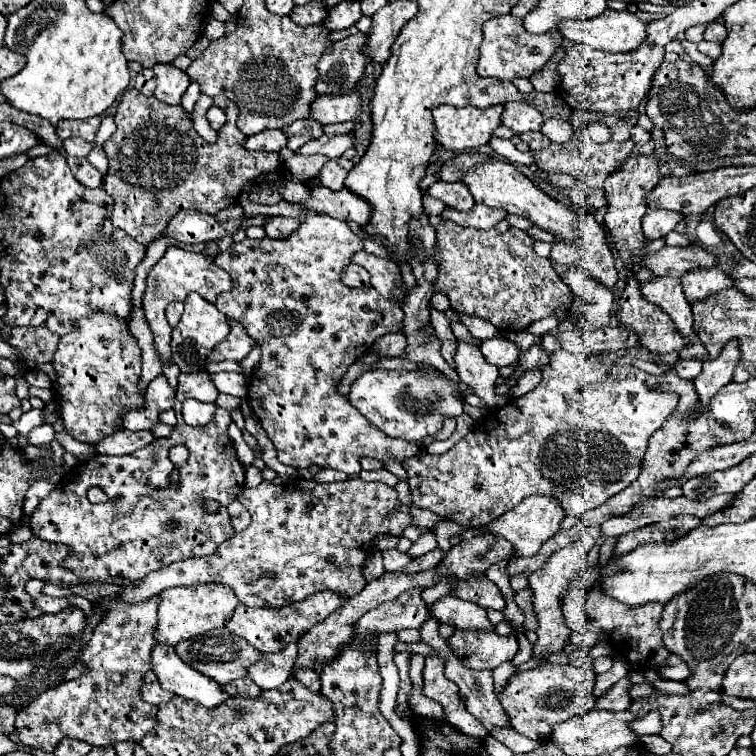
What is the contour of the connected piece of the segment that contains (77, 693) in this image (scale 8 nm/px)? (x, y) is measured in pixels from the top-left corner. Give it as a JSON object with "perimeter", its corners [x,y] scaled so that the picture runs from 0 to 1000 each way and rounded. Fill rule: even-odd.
{"perimeter":[[[210,790],[192,795],[187,800],[144,800],[142,816],[126,829],[120,848],[112,853],[104,877],[115,882],[115,888],[99,901],[81,903],[78,909],[65,909],[54,917],[41,933],[30,935],[20,951],[20,970],[12,978],[22,985],[38,991],[54,991],[70,996],[75,983],[86,975],[112,980],[126,988],[144,988],[157,980],[179,980],[184,983],[205,959],[208,959],[208,933],[197,933],[184,922],[184,906],[189,906],[189,893],[200,888],[200,858],[205,856],[205,845],[200,843],[205,832]]]}

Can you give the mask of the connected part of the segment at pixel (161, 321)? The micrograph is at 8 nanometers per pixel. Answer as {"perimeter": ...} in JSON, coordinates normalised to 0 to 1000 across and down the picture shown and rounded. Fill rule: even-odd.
{"perimeter":[[[221,327],[218,337],[208,345],[208,351],[202,351],[194,361],[194,382],[189,388],[189,411],[202,446],[205,446],[205,462],[213,478],[226,478],[228,464],[224,464],[224,454],[226,454],[228,434],[221,427],[218,419],[218,406],[226,398],[245,398],[245,393],[253,385],[261,385],[266,393],[271,393],[274,398],[284,401],[284,393],[295,385],[306,382],[306,366],[303,361],[298,361],[295,356],[284,353],[279,340],[271,340],[266,335],[250,335],[242,332],[237,327]],[[216,414],[216,421],[213,419]]]}

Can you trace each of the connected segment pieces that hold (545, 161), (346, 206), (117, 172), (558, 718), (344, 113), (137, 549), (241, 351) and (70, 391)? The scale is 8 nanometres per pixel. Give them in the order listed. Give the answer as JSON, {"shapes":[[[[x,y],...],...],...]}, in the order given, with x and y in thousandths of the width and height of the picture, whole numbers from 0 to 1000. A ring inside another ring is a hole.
{"shapes":[[[[766,144],[758,147],[758,152],[755,152],[755,157],[753,157],[753,163],[758,165],[758,184],[755,184],[753,189],[729,189],[726,194],[721,194],[721,197],[716,197],[716,200],[705,200],[708,216],[710,216],[710,221],[713,221],[710,234],[721,239],[721,237],[726,237],[724,229],[747,229],[747,231],[755,231],[755,234],[761,234],[763,245],[761,245],[758,250],[742,250],[739,245],[731,245],[737,255],[747,258],[763,276],[782,276],[782,279],[787,279],[787,276],[800,274],[803,266],[800,266],[800,253],[798,253],[795,245],[798,245],[798,239],[806,234],[806,229],[813,226],[819,218],[819,213],[827,213],[827,210],[835,205],[835,197],[837,197],[840,189],[835,187],[832,173],[835,173],[835,168],[843,163],[843,157],[845,157],[845,147],[843,147],[843,144],[835,147],[835,149],[829,147],[827,155],[803,152],[798,163],[806,165],[811,181],[808,181],[808,187],[803,187],[803,189],[798,189],[798,192],[790,192],[790,189],[779,187],[779,184],[771,179],[771,168],[774,168],[776,160],[795,160],[792,152],[784,149],[784,147],[766,147]]],[[[417,247],[406,266],[396,269],[398,274],[417,279],[419,284],[435,284],[451,292],[467,292],[472,298],[483,298],[491,271],[485,271],[478,261],[470,261],[464,253],[451,250],[448,255],[438,255],[427,247]]],[[[179,115],[160,126],[152,149],[155,173],[136,189],[144,213],[136,250],[149,261],[149,298],[187,324],[210,316],[234,279],[261,276],[284,284],[308,271],[319,258],[321,242],[340,242],[345,234],[374,229],[366,202],[321,197],[324,179],[311,165],[316,144],[308,134],[287,126],[282,139],[295,142],[300,163],[290,173],[290,187],[279,192],[258,176],[239,139],[216,139]]],[[[716,880],[676,893],[671,906],[660,917],[660,927],[668,943],[673,946],[681,967],[687,967],[700,978],[718,980],[729,970],[734,956],[750,954],[758,946],[779,943],[787,938],[784,906],[787,906],[787,888],[779,882]]],[[[472,120],[459,123],[459,128],[419,128],[411,136],[409,157],[435,165],[435,163],[454,163],[467,160],[478,149],[478,128]]],[[[274,491],[239,493],[234,504],[234,528],[229,536],[234,562],[224,578],[200,583],[200,589],[163,604],[115,604],[94,618],[75,647],[44,676],[41,697],[46,708],[60,716],[86,718],[91,734],[81,742],[81,750],[97,755],[110,769],[139,769],[152,774],[184,769],[194,758],[226,747],[229,742],[274,737],[284,731],[287,721],[311,708],[300,668],[311,663],[316,655],[313,649],[321,647],[324,620],[300,575],[306,549],[287,538],[282,554],[271,565],[250,565],[239,552],[239,533],[245,528],[284,533],[290,517]],[[231,586],[250,594],[250,610],[237,620],[237,636],[224,639],[224,626],[229,623],[224,591]],[[118,644],[131,644],[144,663],[120,665],[115,660]],[[274,660],[290,665],[284,679],[271,676]]],[[[306,425],[306,438],[298,451],[284,456],[284,462],[274,470],[274,480],[287,480],[287,478],[319,478],[321,472],[329,470],[329,464],[337,459],[337,451],[327,446],[321,430],[313,425]]],[[[120,414],[115,425],[104,425],[94,440],[83,443],[73,464],[70,485],[78,499],[70,512],[70,528],[81,538],[89,573],[110,586],[123,589],[152,573],[157,552],[189,538],[189,522],[181,517],[187,462],[171,440],[168,425],[147,419],[147,414]]]]}

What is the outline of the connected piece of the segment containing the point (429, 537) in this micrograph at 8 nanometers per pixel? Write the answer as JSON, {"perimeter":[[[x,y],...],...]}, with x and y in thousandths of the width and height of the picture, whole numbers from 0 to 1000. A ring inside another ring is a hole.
{"perimeter":[[[565,702],[562,708],[557,708],[557,710],[546,718],[546,724],[538,729],[538,734],[541,734],[541,737],[557,737],[557,734],[562,734],[565,729],[573,729],[575,724],[578,724],[575,708],[573,708],[570,702]]]}

